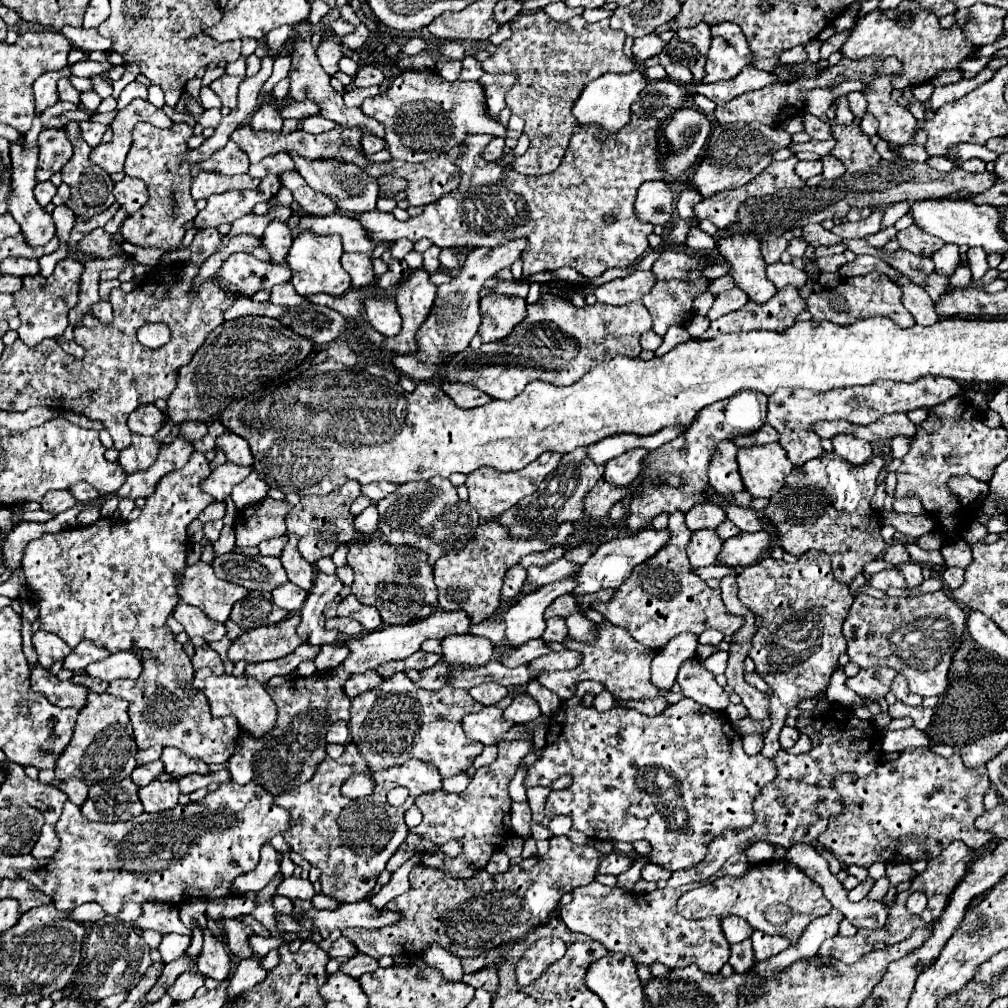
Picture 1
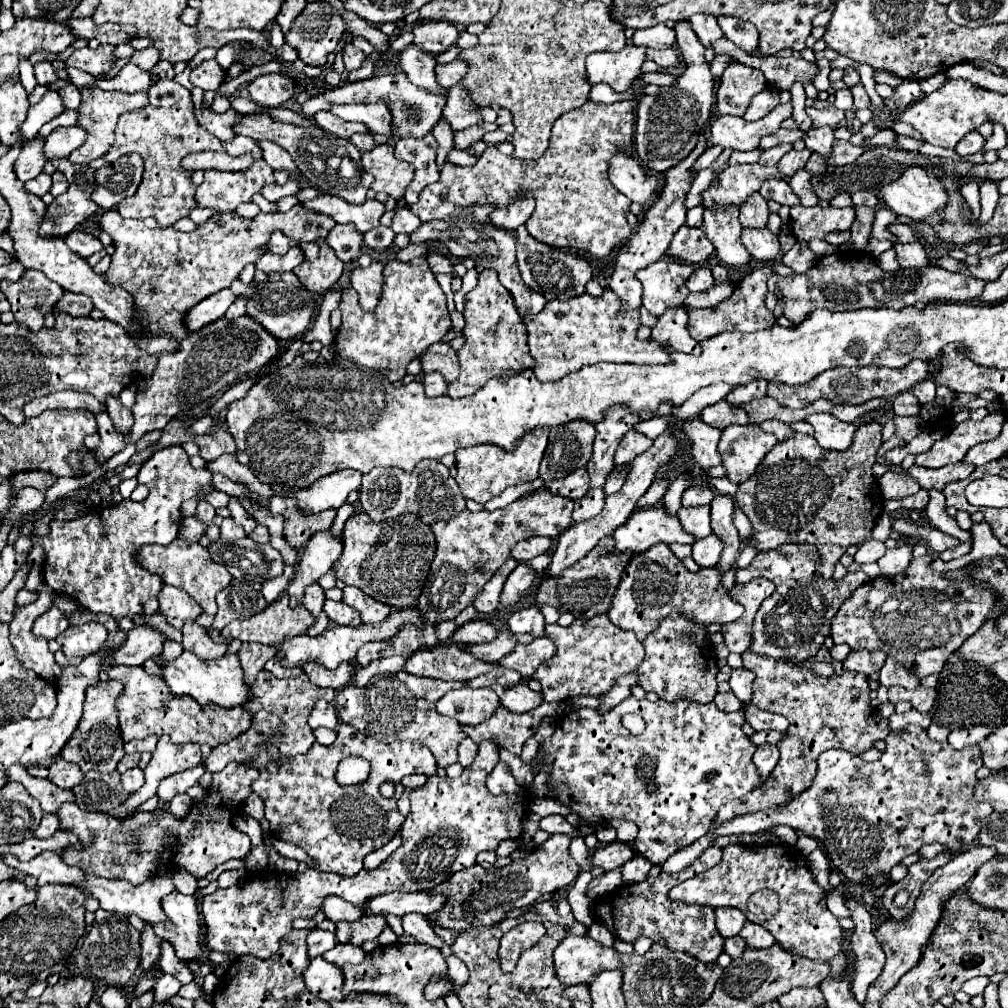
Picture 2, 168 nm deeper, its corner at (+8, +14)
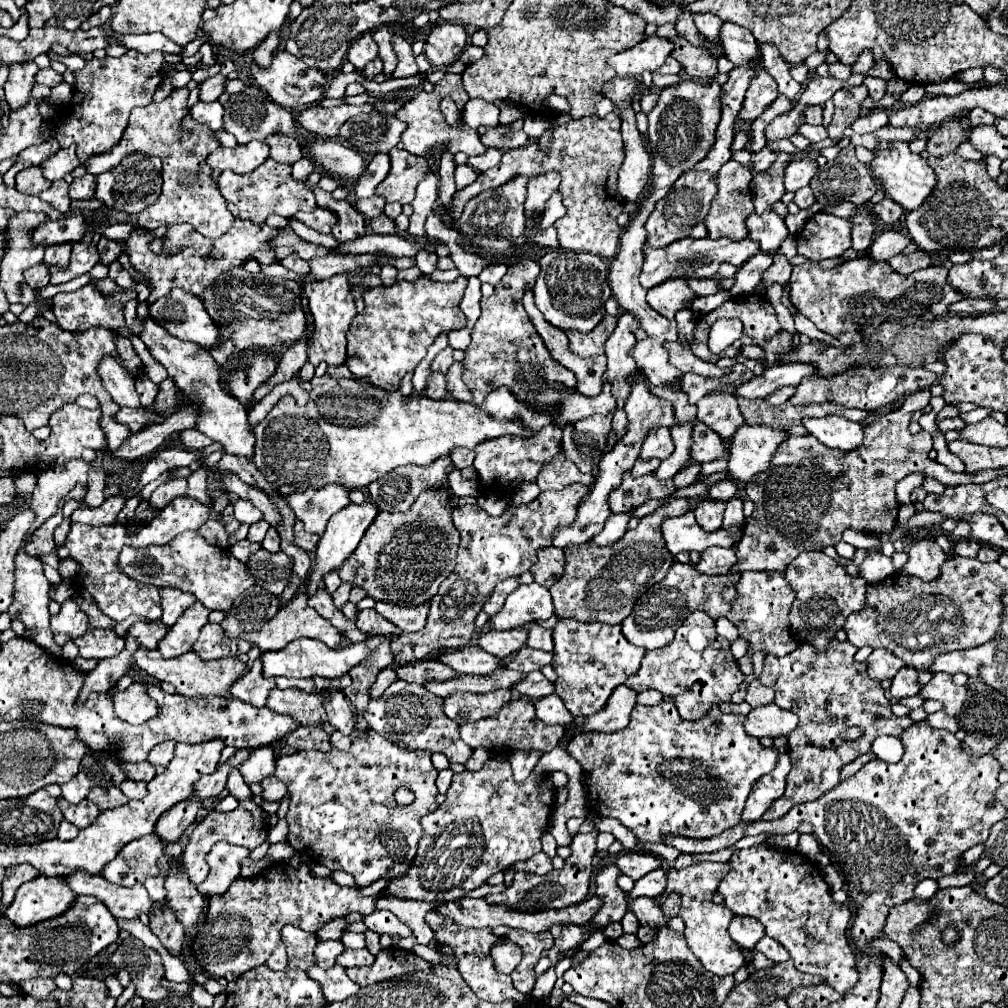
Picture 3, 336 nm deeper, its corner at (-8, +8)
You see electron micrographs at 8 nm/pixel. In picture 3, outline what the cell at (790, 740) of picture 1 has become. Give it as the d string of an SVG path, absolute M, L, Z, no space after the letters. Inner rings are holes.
M766 704L760 708L750 710L750 714L744 720L744 730L752 738L778 738L788 736L792 728L796 728L798 720L794 712L776 708L776 704Z

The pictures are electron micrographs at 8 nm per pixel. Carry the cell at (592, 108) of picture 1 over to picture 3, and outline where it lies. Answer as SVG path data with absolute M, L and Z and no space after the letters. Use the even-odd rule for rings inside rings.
M648 36L636 46L610 56L608 64L616 70L618 76L634 76L638 78L644 70L656 72L660 64L664 64L666 56L672 52L674 44L668 38Z

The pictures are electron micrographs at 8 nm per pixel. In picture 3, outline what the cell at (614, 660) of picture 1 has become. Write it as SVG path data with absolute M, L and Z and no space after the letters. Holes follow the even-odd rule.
M572 618L558 620L554 632L554 658L552 668L556 672L556 694L564 700L566 708L574 716L590 716L600 712L612 690L636 674L646 650L630 644L620 626L600 622L578 622Z

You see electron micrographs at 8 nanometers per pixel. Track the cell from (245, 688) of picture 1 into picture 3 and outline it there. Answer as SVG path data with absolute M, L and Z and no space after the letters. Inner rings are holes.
M138 648L132 658L134 658L134 664L140 670L144 670L148 676L152 676L156 682L170 682L178 690L178 694L186 698L198 698L198 696L230 698L228 692L234 680L238 680L246 672L246 664L242 664L238 658L228 656L228 658L218 658L218 660L202 660L194 650L176 658L164 658L158 650Z

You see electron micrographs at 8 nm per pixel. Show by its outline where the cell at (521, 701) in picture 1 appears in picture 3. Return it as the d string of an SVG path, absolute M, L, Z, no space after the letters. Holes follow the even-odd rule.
M552 694L548 698L540 698L534 702L536 704L536 714L542 722L546 724L560 724L560 726L568 726L574 722L574 716L566 710L564 702L560 700L560 696Z

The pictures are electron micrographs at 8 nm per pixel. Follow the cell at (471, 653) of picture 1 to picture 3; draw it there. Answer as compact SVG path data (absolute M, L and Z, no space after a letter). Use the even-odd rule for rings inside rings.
M514 628L514 630L504 630L504 632L490 630L480 636L478 644L486 652L494 654L496 658L506 658L506 656L518 652L522 646L526 646L526 638L528 638L526 628Z

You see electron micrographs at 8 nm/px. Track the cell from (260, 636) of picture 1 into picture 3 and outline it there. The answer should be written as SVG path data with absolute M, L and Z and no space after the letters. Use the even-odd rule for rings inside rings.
M304 592L296 594L288 604L284 604L280 608L280 612L262 626L260 632L254 632L254 634L248 636L248 640L252 640L262 652L264 650L280 650L280 648L284 648L286 644L290 644L298 638L316 638L316 640L322 640L328 648L338 648L340 642L342 642L342 634L332 624L328 624L328 620L324 620L314 608L310 608L306 604L306 594Z

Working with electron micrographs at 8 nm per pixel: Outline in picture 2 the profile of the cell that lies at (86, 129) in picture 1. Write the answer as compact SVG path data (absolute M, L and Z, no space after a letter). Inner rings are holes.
M58 126L46 138L44 154L48 160L50 158L66 158L72 150L80 148L86 138L88 138L88 134L82 126L68 126L68 128Z

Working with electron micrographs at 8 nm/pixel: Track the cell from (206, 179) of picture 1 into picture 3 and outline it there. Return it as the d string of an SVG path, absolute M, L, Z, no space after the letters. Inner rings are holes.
M256 140L236 148L218 148L208 156L208 166L212 170L232 170L236 174L248 174L268 158L268 144Z

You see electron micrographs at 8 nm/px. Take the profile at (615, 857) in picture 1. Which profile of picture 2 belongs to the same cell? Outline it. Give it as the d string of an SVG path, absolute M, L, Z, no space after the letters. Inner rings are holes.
M612 842L612 844L600 844L592 852L592 864L602 866L604 870L614 870L616 866L622 866L634 856L634 850L628 844Z

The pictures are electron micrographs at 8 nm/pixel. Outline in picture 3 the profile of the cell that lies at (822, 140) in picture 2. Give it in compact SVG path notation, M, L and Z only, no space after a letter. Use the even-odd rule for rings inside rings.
M854 86L854 88L842 88L832 96L834 102L834 118L832 124L828 126L828 134L834 140L840 140L842 132L850 128L850 124L860 116L860 104L868 96L864 86Z

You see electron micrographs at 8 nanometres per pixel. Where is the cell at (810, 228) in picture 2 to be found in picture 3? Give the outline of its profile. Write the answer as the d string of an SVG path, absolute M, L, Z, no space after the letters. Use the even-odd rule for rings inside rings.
M816 212L796 236L798 254L808 260L838 258L850 248L850 228L848 220L836 218L824 212Z

